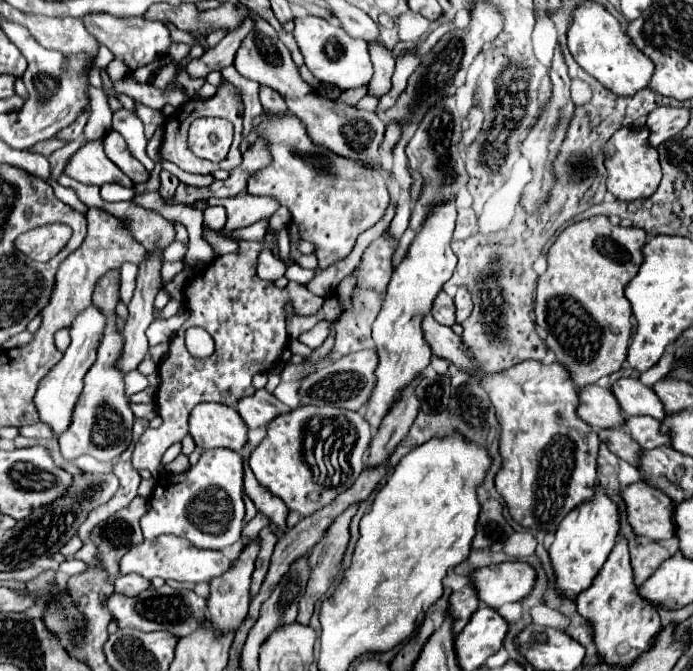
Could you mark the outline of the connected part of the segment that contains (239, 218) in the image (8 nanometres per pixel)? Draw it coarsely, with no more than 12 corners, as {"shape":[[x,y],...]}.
{"shape":[[251,194],[209,198],[209,206],[227,208],[227,232],[271,218],[279,208],[273,198]]}

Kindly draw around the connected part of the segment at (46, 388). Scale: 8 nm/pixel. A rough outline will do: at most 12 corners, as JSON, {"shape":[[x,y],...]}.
{"shape":[[85,308],[71,346],[39,382],[41,422],[63,434],[83,376],[95,362],[105,316]]}

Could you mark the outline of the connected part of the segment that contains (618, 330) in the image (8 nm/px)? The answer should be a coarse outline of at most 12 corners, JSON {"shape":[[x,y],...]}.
{"shape":[[641,228],[549,248],[535,314],[577,388],[621,370]]}

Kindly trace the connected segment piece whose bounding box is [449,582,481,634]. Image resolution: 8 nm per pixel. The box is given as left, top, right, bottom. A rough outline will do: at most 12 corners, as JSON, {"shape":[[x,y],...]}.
{"shape":[[469,582],[449,598],[449,614],[459,634],[481,600]]}

